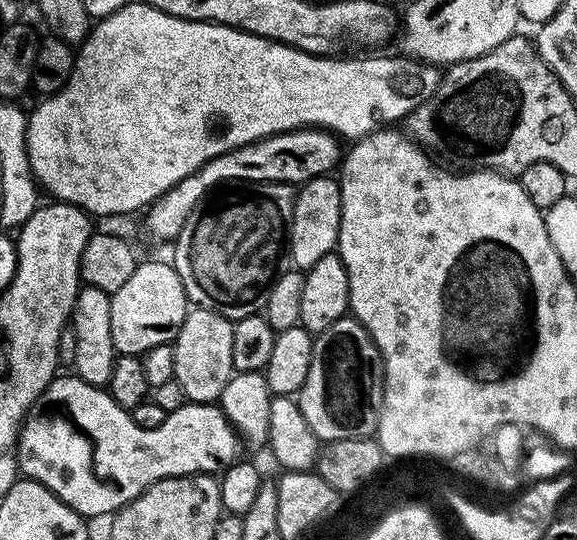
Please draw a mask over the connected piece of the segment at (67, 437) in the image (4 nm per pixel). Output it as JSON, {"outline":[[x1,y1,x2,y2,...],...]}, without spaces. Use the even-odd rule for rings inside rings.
{"outline":[[57,375,52,378,52,381,46,387,46,391,39,399,32,404,32,409,28,416,24,418,24,426,20,428,20,437,16,441,16,464,19,472,23,474,29,481,37,481,42,487,46,487,58,499,62,499,62,503,66,503,79,513,85,519,93,519,92,517,104,517,115,514,117,510,123,508,128,502,135,500,140,493,147,491,152,484,158,483,159,480,164,480,167,477,191,477,193,474,211,474,219,475,224,470,229,469,231,465,236,464,241,460,242,442,240,434,236,432,236,428,226,419,226,415,220,410,219,404,216,403,183,403,175,410,169,412,166,423,162,423,162,427,154,427,147,429,146,427,138,427,138,423,134,423,131,412,124,409,113,399,107,388,99,385,91,385,86,383,82,378,75,375,63,377]]}

